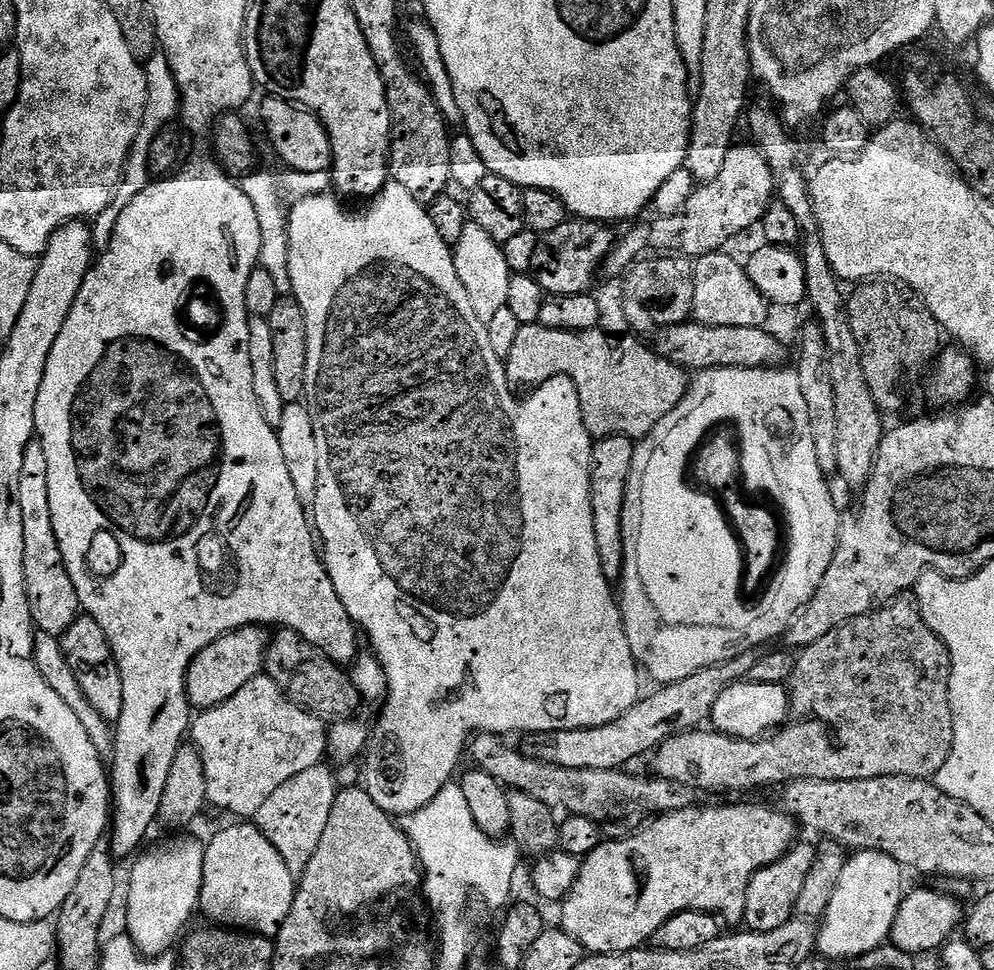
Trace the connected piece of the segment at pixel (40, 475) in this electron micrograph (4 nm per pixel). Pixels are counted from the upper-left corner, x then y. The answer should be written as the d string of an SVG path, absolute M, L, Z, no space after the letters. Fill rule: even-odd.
M39 442L28 445L24 451L22 462L22 478L18 486L17 500L22 510L22 526L24 527L24 573L26 574L26 598L30 602L32 623L37 629L46 634L63 637L70 626L82 615L78 602L78 594L74 590L74 582L70 582L70 574L64 565L62 550L58 546L58 538L54 534L54 518L50 510L50 482L48 481L48 467L46 466L46 450Z

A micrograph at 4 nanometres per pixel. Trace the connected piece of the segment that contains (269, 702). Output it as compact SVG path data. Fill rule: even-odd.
M261 674L255 676L234 698L226 698L213 708L203 709L200 716L191 721L190 740L202 758L202 770L206 770L206 794L209 805L233 812L236 818L252 818L265 805L266 798L284 782L289 782L302 770L318 766L325 759L328 746L324 721L299 708L275 682Z

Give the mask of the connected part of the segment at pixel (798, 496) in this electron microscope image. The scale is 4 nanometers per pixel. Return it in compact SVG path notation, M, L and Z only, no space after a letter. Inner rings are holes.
M791 367L779 368L711 368L705 372L697 372L691 377L688 392L650 430L650 434L637 443L634 450L634 466L630 466L630 478L626 482L627 502L622 506L622 542L624 543L624 574L618 581L618 603L624 619L626 638L630 642L630 650L634 654L637 665L645 673L648 672L657 681L657 685L673 684L682 678L690 678L698 670L706 666L714 666L726 662L743 652L759 649L759 644L768 644L771 640L779 641L784 631L792 624L792 619L802 611L814 598L818 586L822 586L822 578L826 578L826 570L830 570L830 562L834 558L834 550L840 533L842 512L836 509L836 500L828 489L829 477L818 462L818 454L814 451L814 434L810 434L810 417L806 411L806 401L802 399L802 389L798 382L798 374ZM683 468L710 468L710 484L683 483ZM744 480L752 488L765 492L778 507L784 511L784 520L788 523L788 557L779 565L762 602L758 602L754 610L743 609L737 600L736 588L740 588L740 580L744 580L744 572L740 572L740 548L768 548L768 552L778 552L776 541L776 520L764 508L755 508L748 504L744 497Z

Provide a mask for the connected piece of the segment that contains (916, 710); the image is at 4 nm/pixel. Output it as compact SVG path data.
M901 594L895 600L888 601L882 608L868 612L865 616L854 618L850 622L840 624L826 638L818 638L810 646L799 649L796 656L794 674L788 681L788 719L779 730L758 740L735 740L715 730L697 730L683 732L662 742L651 757L651 771L656 776L670 782L681 783L682 786L695 788L697 793L704 792L752 792L755 788L768 788L771 784L787 786L794 780L861 780L862 778L882 778L883 776L905 776L919 780L932 780L942 770L944 761L952 752L952 730L946 719L946 673L951 669L952 659L946 646L926 626L920 613L920 606L911 595Z

